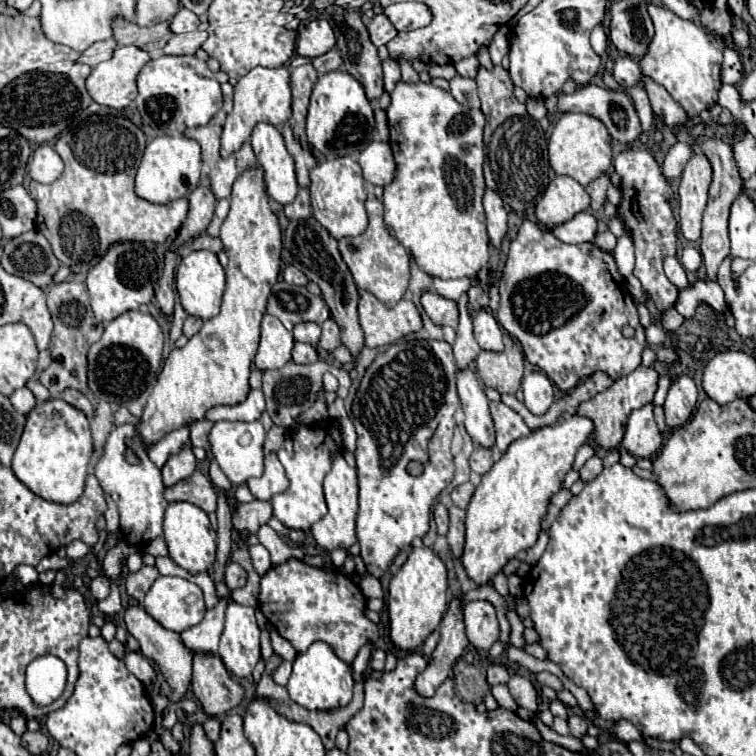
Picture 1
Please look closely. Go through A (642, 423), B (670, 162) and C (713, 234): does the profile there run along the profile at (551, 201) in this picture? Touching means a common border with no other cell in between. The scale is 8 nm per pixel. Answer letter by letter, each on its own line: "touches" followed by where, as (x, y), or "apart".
A: apart
B: apart
C: apart

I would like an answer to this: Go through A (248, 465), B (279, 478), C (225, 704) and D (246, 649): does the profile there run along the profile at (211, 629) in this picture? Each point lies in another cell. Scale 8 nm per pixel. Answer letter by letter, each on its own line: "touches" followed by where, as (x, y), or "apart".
A: apart
B: apart
C: touches (204, 654)
D: touches (223, 627)

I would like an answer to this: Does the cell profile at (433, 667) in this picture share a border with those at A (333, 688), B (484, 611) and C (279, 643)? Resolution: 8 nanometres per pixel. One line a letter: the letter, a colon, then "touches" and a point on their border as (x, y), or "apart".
A: apart
B: touches (464, 627)
C: apart

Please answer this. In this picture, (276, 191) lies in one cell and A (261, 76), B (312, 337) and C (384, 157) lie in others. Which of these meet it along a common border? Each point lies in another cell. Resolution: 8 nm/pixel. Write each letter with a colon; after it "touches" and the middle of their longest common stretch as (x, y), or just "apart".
A: touches (258, 124)
B: apart
C: apart

